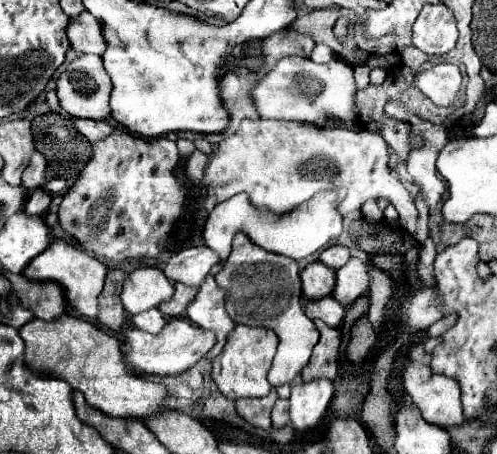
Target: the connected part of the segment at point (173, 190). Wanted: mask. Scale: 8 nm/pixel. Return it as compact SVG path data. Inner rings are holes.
M115 130L93 146L93 158L65 192L59 206L59 224L85 250L113 262L155 258L165 250L173 224L183 212L185 186L173 174L179 162L177 144L169 138L139 138Z

